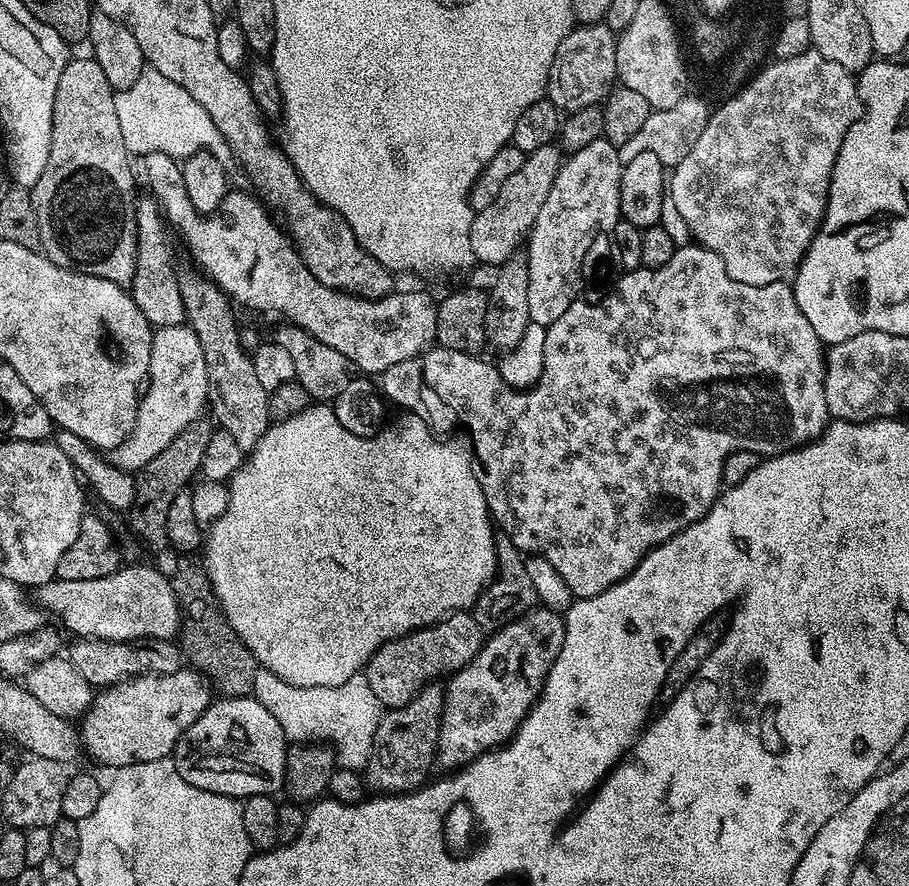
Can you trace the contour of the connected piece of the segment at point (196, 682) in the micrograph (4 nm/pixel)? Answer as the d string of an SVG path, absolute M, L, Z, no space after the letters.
M182 666L174 674L145 672L128 680L101 687L78 724L80 741L88 752L109 770L138 762L167 760L178 738L208 709L214 699L207 676L191 666Z

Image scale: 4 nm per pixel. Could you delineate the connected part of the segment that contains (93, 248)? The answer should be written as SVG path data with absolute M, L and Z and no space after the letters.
M95 58L88 60L69 59L68 65L62 70L62 78L58 78L58 94L54 98L54 118L52 119L52 145L50 146L50 158L46 162L46 170L42 170L42 178L31 188L34 214L37 215L38 230L41 231L40 248L43 255L50 262L62 266L71 272L86 272L89 274L116 274L112 272L134 271L136 255L138 254L138 238L136 237L136 205L138 192L136 184L132 181L132 164L126 142L122 142L122 130L118 127L118 110L116 109L116 97L110 82L106 82L106 74L102 74L102 66L98 66Z

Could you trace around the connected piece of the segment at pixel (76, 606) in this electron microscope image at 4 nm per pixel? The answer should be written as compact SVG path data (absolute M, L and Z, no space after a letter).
M132 564L129 568L121 566L102 578L53 578L39 585L35 592L35 603L47 611L52 610L72 631L73 637L94 636L99 640L143 642L169 640L179 633L182 617L171 579L148 564Z

